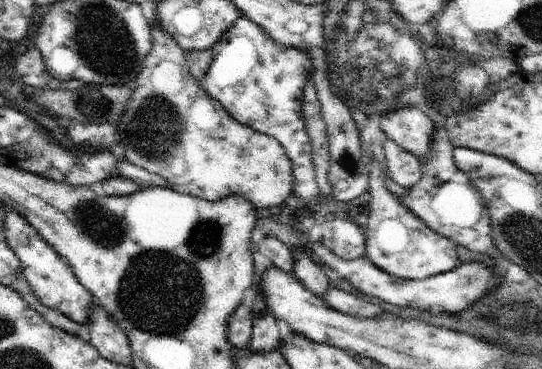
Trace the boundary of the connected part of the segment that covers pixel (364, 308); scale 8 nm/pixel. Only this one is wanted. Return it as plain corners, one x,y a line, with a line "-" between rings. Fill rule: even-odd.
328,286
322,299
334,310
350,314
350,316
358,316
358,318
383,318
387,316
386,312
378,305
365,302
362,298
334,286

